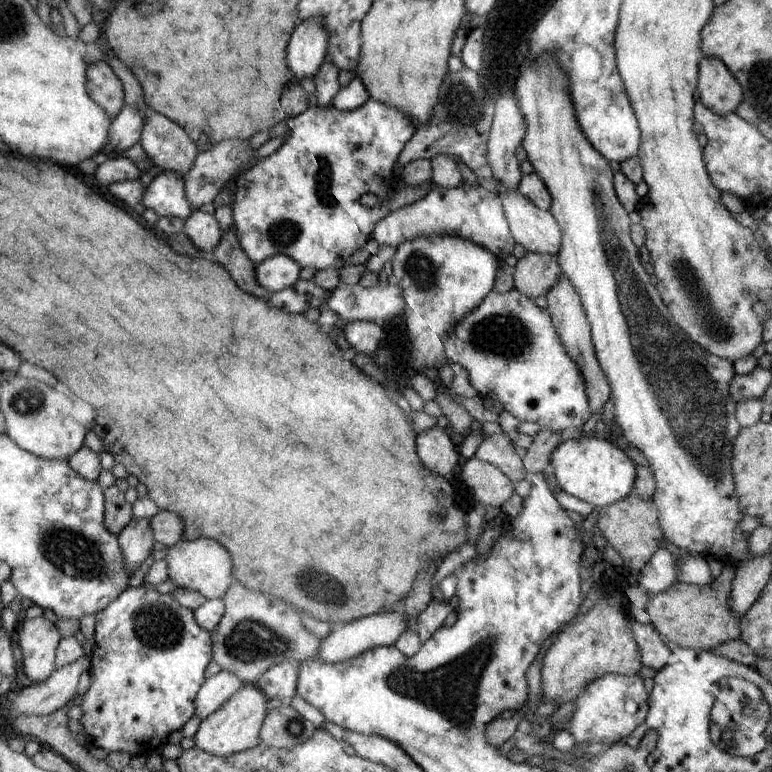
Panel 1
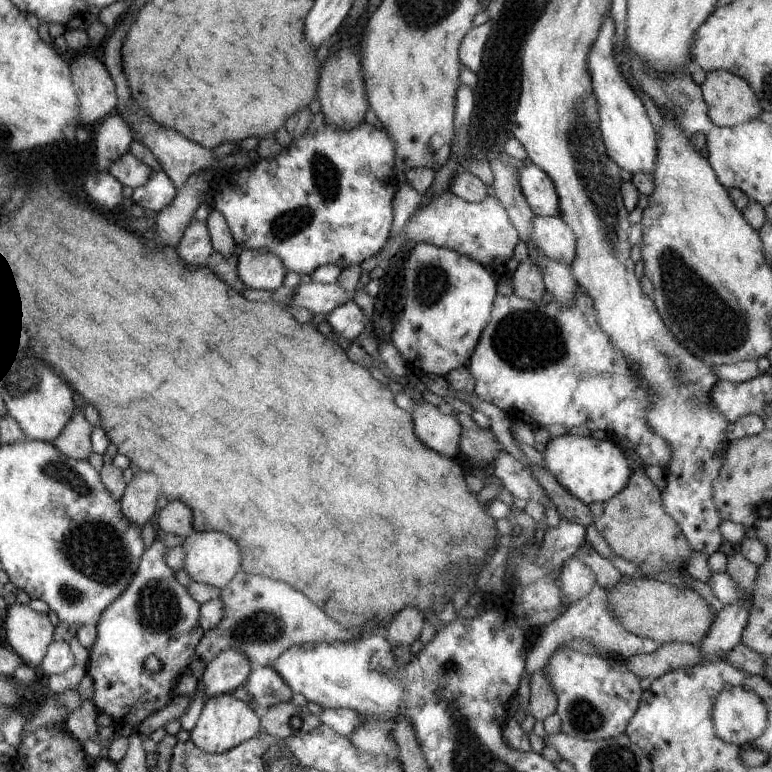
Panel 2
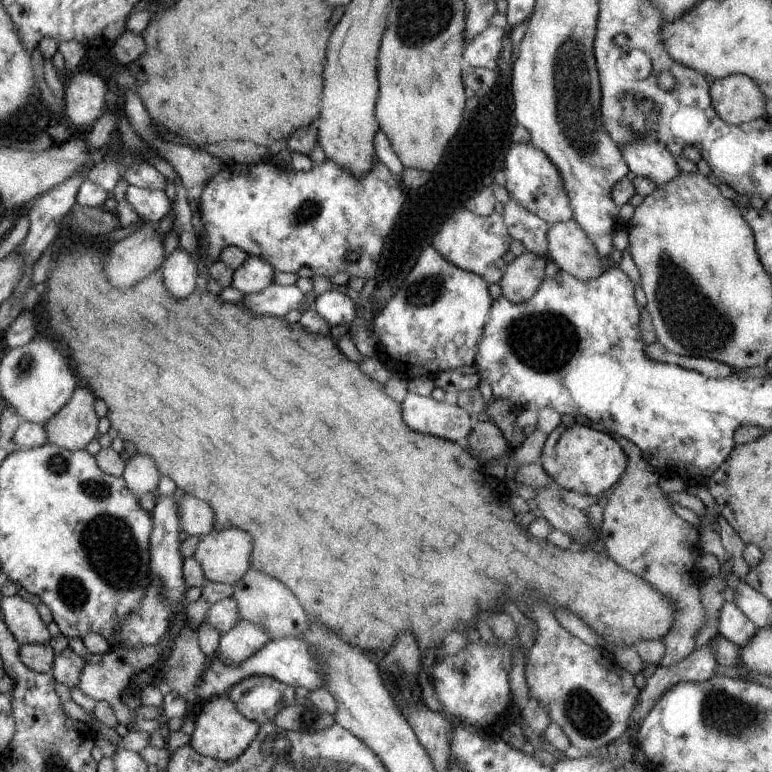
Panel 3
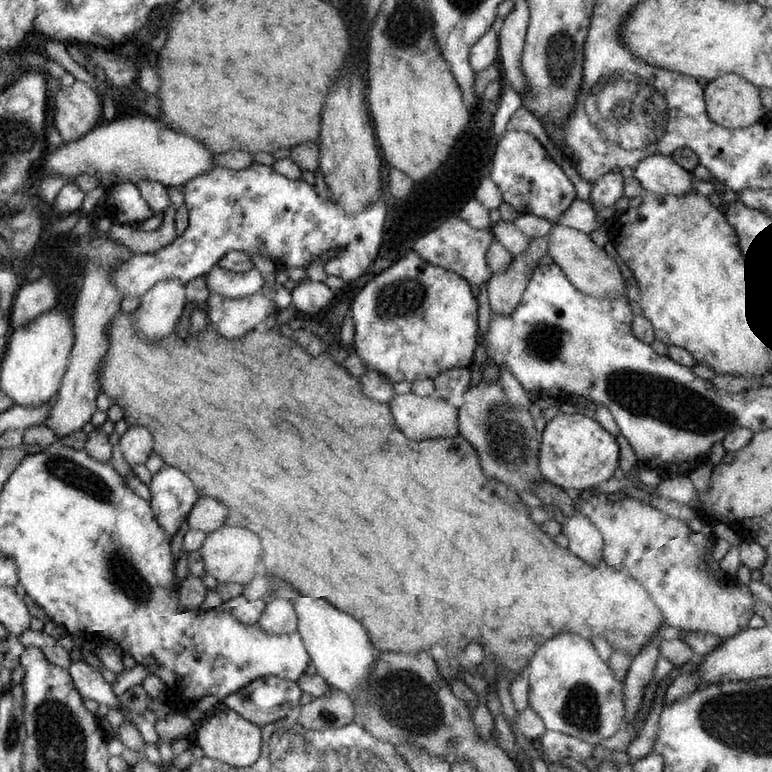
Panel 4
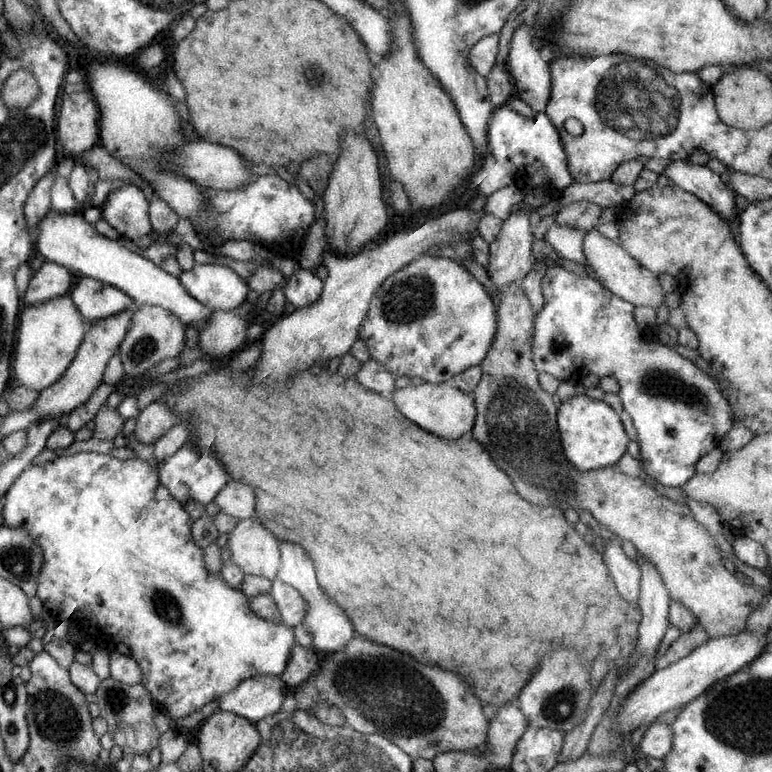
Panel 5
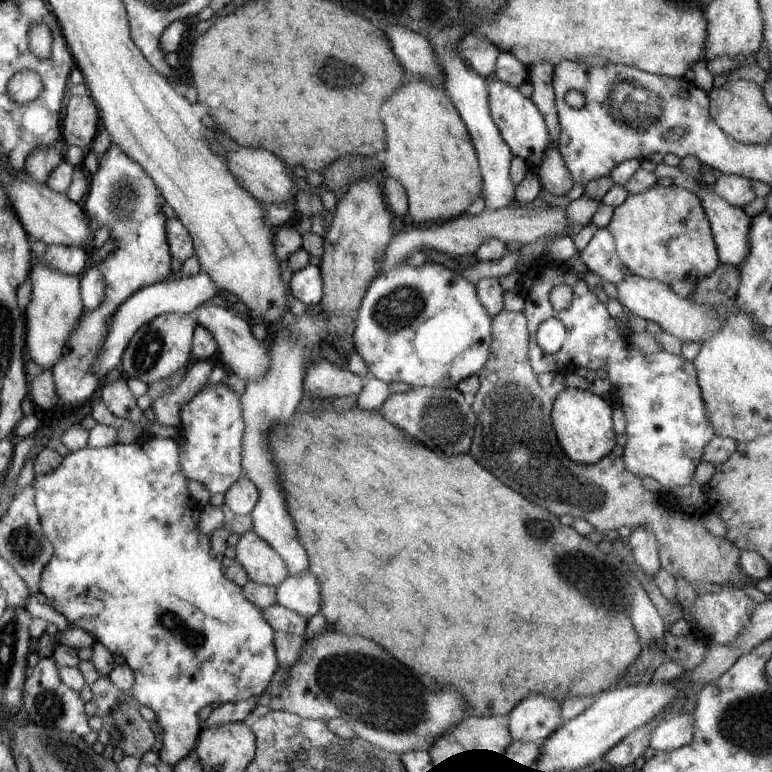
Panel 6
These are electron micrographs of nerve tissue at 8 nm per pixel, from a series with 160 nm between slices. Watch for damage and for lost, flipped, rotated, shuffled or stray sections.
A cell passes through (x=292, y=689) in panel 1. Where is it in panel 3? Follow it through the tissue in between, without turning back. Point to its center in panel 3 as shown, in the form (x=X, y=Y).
(x=259, y=699)

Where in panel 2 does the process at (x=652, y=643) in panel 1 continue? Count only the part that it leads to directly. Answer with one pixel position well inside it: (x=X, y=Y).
(x=589, y=620)

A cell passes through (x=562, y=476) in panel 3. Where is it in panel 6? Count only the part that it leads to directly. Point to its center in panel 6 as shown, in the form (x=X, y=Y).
(x=583, y=421)

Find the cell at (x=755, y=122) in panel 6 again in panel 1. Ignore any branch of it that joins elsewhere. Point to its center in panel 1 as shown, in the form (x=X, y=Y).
(x=719, y=90)

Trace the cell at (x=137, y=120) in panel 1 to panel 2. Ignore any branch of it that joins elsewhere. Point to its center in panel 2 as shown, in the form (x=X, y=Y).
(x=114, y=138)

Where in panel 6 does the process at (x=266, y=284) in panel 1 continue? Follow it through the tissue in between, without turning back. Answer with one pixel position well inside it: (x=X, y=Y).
(x=172, y=297)

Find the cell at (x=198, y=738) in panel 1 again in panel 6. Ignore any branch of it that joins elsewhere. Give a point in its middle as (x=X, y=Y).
(x=226, y=751)

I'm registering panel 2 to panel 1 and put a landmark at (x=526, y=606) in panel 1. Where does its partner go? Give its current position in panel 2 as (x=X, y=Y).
(x=522, y=601)

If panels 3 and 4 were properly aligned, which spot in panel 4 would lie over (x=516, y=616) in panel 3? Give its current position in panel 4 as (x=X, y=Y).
(x=523, y=615)

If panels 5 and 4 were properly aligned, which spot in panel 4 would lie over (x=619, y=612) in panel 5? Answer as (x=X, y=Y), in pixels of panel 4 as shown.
(x=621, y=616)

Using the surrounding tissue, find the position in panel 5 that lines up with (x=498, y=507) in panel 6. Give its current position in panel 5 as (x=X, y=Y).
(x=503, y=502)

